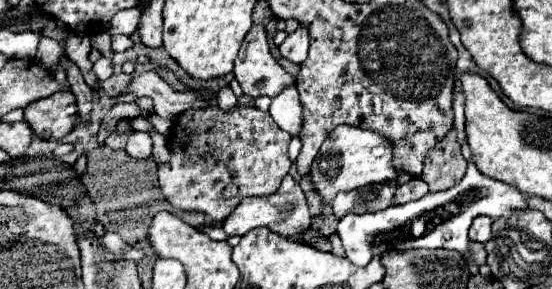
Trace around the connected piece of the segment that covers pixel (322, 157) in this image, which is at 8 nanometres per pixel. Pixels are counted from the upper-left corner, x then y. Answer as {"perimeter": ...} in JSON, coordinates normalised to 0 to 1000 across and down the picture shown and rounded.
{"perimeter":[[[612,433],[583,495],[562,599],[583,689],[583,723],[594,723],[612,661],[638,661],[674,633],[721,633],[728,592],[714,571],[714,502],[703,474],[638,433]]]}

